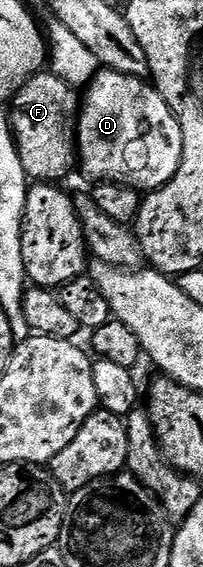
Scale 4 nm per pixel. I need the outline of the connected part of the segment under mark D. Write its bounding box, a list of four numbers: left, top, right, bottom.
[74,68,182,191]

